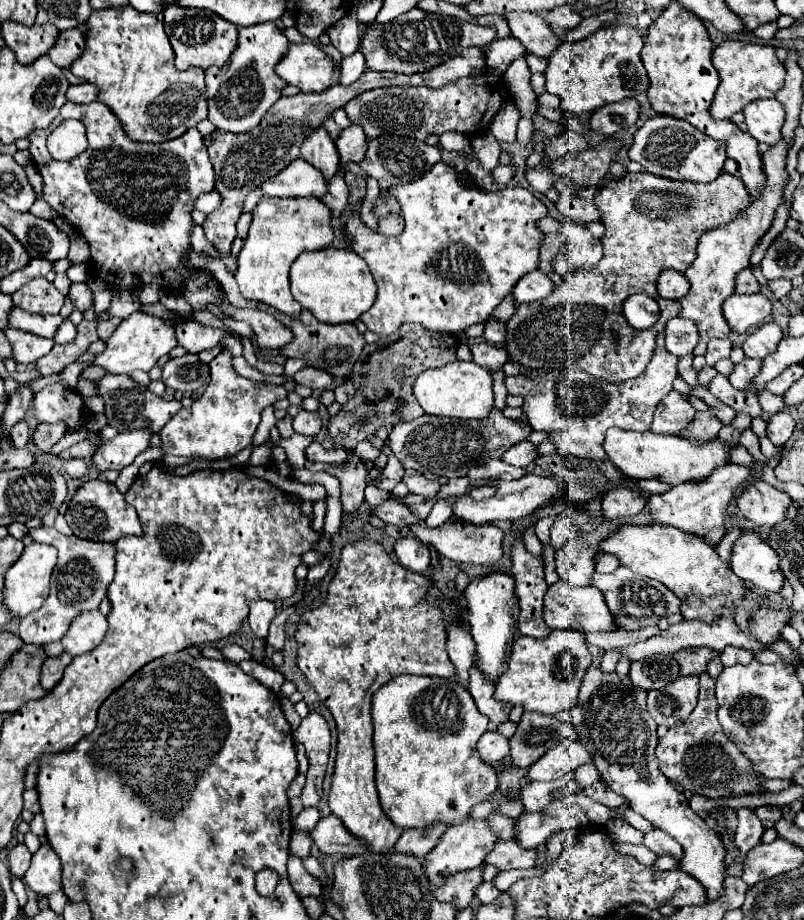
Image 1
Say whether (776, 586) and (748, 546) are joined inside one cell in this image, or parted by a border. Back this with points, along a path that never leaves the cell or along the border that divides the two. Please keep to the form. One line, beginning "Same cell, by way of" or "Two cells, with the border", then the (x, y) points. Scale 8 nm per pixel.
Same cell, by way of (768, 580), (765, 570)

